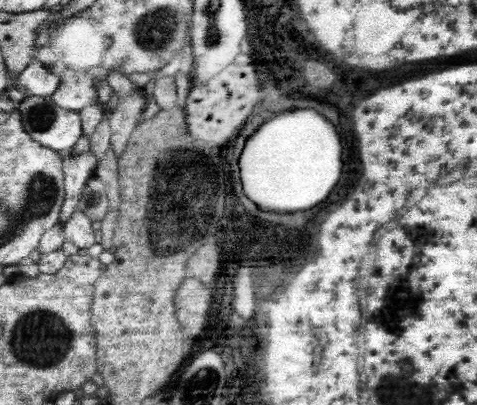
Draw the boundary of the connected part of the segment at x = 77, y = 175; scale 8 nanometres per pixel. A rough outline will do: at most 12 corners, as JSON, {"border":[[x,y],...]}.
{"border":[[61,152],[65,196],[58,216],[63,226],[77,211],[98,159]]}

